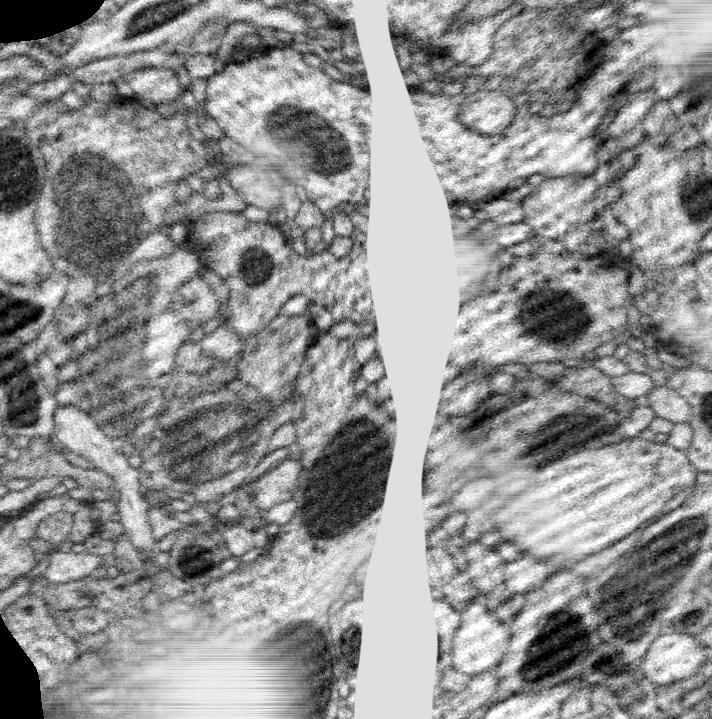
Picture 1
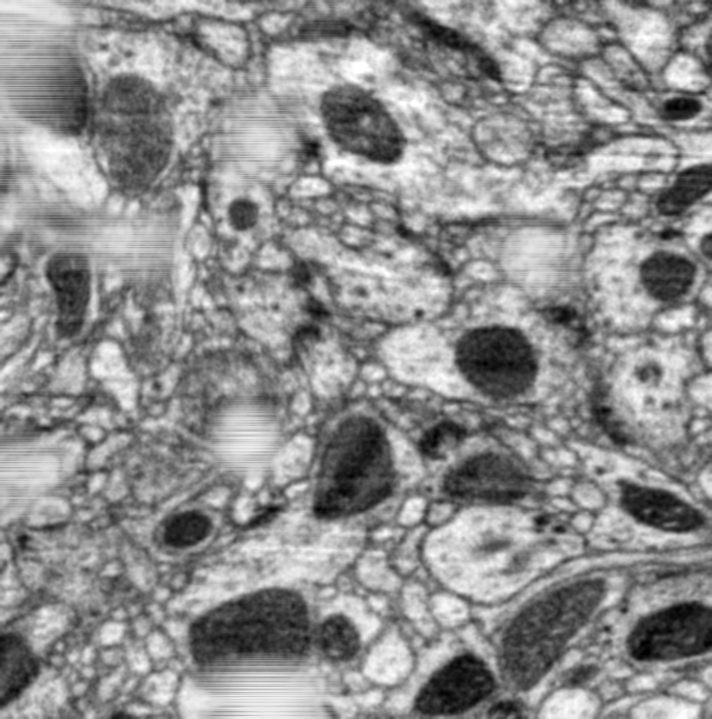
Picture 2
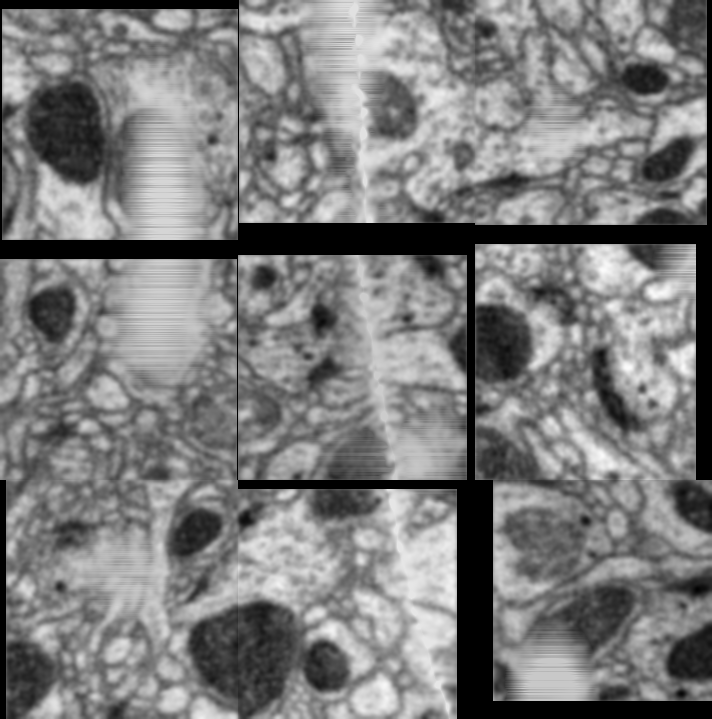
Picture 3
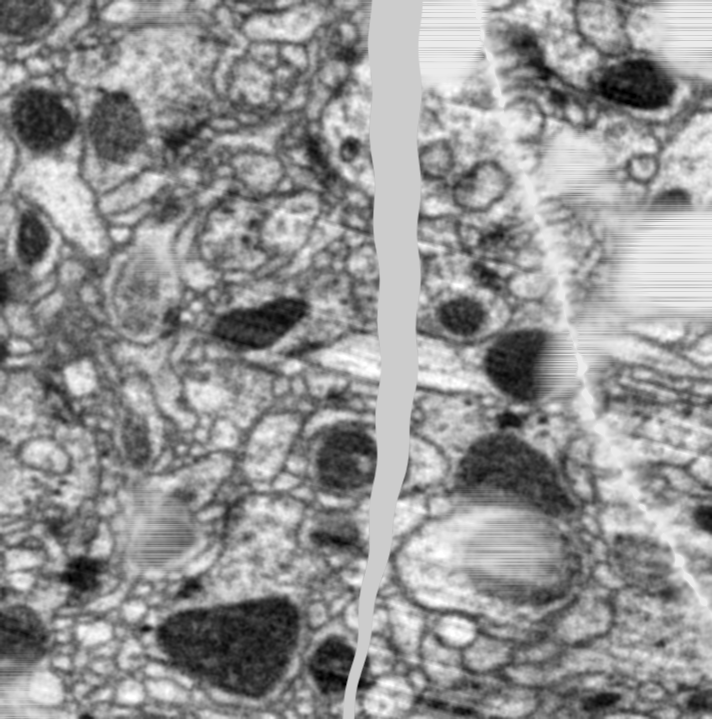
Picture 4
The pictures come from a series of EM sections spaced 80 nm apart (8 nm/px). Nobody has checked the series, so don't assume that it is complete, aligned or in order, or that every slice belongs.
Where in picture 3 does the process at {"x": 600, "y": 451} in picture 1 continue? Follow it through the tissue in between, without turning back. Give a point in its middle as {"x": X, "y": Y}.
{"x": 521, "y": 541}

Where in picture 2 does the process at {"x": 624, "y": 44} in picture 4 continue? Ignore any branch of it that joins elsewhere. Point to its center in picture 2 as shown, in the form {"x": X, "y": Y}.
{"x": 567, "y": 37}

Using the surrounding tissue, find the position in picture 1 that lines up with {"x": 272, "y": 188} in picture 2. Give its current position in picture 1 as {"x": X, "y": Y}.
{"x": 275, "y": 228}

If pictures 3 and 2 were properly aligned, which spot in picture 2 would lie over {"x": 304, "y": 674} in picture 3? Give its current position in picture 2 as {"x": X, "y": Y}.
{"x": 316, "y": 647}

